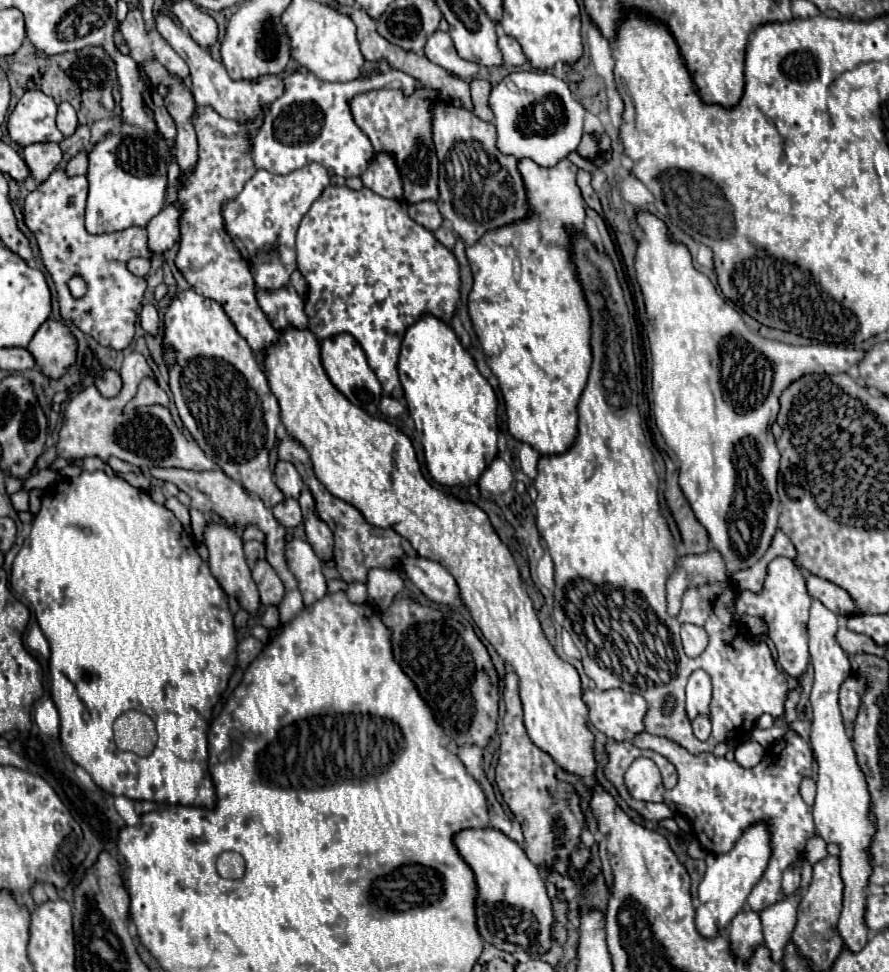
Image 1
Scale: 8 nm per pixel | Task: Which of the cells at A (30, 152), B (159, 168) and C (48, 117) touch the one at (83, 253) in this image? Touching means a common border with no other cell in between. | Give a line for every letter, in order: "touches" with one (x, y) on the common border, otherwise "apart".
A: touches (48, 176)
B: touches (103, 232)
C: apart

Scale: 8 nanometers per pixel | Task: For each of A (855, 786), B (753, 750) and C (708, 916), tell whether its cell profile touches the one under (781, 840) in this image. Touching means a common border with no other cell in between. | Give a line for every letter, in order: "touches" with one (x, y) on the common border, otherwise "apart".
A: touches (813, 820)
B: touches (751, 766)
C: touches (768, 862)

